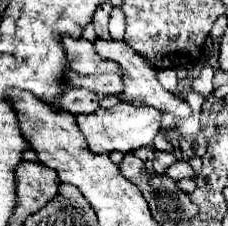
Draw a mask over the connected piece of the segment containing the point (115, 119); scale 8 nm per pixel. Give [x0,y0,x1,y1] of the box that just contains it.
[76,102,162,154]

